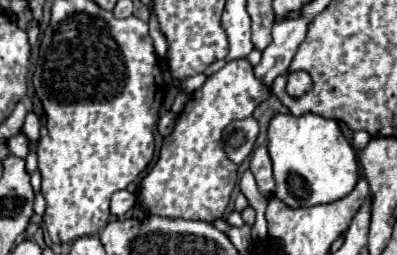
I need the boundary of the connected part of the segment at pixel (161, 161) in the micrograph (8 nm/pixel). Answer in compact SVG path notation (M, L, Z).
M248 59L226 63L210 75L206 83L192 93L178 117L176 129L162 143L160 157L142 181L140 203L148 215L198 219L212 223L224 217L230 193L236 185L238 167L228 161L222 151L222 129L234 119L246 119L270 95L270 91L254 77Z

